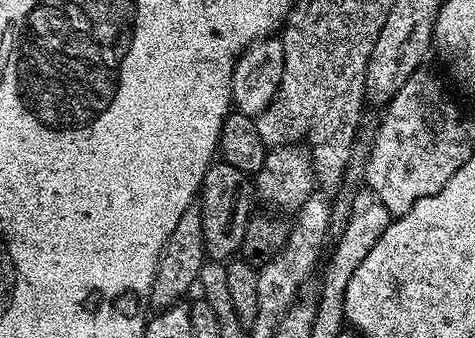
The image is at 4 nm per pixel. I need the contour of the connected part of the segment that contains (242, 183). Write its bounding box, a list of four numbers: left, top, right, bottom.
[197,163,253,262]

